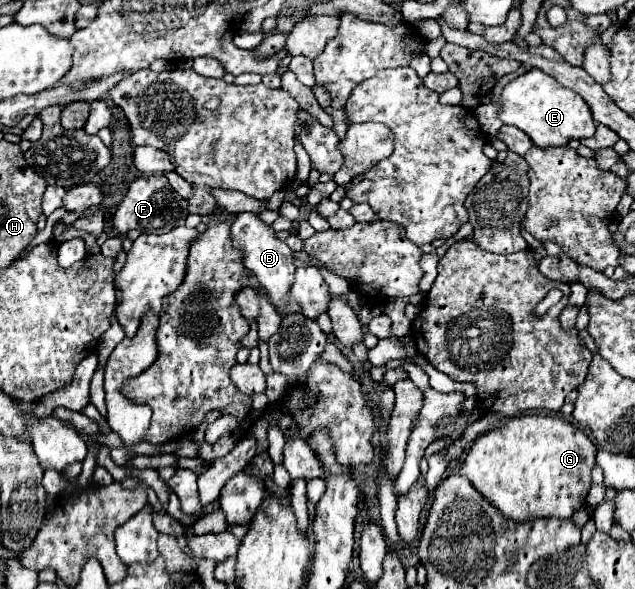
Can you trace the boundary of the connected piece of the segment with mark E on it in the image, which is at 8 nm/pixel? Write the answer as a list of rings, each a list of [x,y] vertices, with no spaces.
[[[531,68],[529,72],[511,80],[501,92],[501,106],[503,110],[499,112],[499,120],[503,124],[521,128],[533,140],[533,144],[541,148],[565,146],[573,138],[583,140],[595,132],[595,122],[585,100],[539,68]]]

